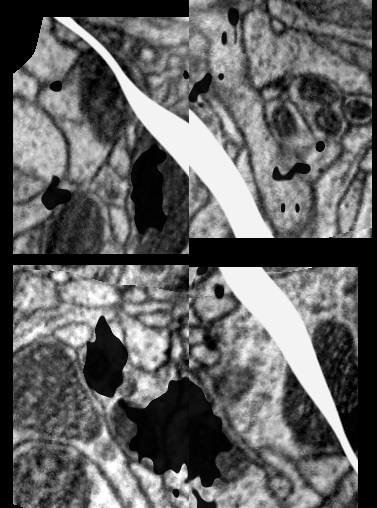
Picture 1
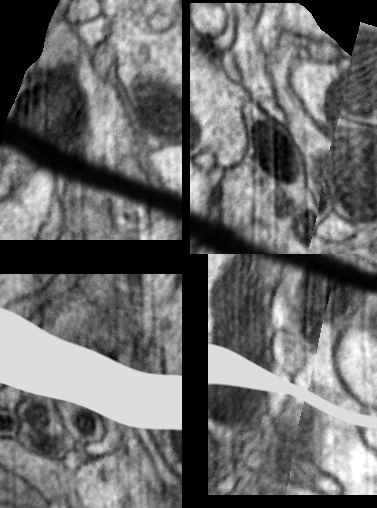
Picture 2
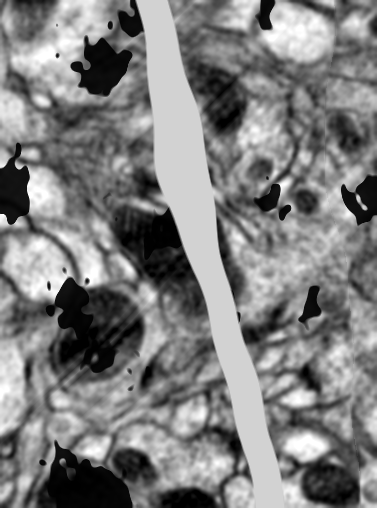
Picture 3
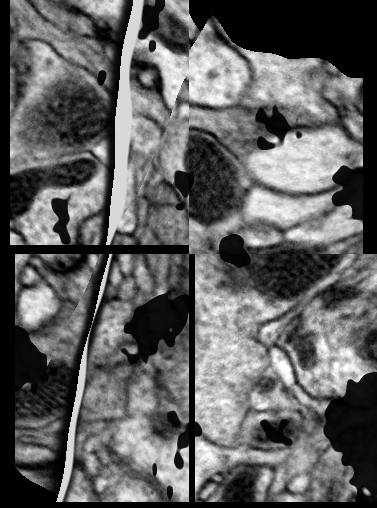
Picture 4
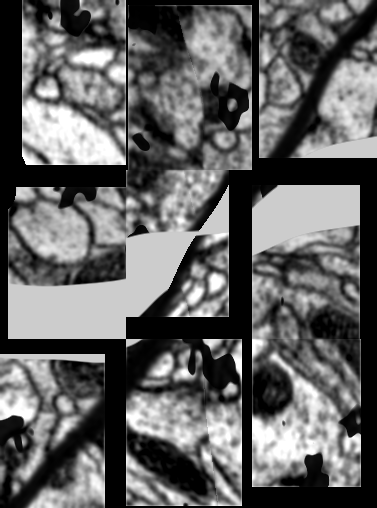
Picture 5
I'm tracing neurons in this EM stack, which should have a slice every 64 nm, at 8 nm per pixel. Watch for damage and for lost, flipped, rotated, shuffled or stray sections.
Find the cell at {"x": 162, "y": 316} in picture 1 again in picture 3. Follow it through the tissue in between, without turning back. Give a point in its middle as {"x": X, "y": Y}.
{"x": 211, "y": 374}

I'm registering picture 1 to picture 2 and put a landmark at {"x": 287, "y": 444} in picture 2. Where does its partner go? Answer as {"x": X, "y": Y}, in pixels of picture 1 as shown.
{"x": 112, "y": 98}

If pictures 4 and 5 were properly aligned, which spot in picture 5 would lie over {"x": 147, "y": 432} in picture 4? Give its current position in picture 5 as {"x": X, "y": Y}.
{"x": 337, "y": 136}

